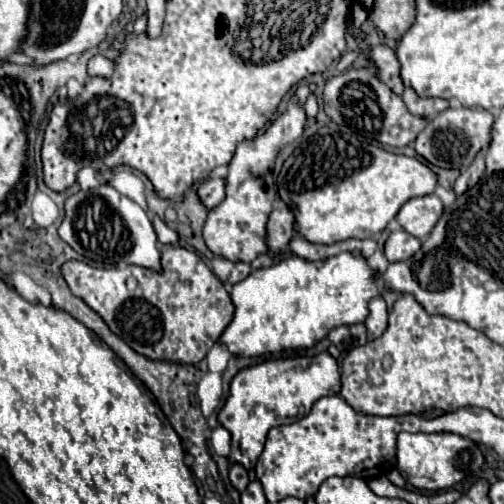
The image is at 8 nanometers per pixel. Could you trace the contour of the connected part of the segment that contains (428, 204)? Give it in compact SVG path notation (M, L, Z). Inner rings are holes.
M436 194L420 196L420 198L410 198L398 212L396 220L400 226L410 232L416 238L424 238L432 232L436 222L442 216L442 202Z

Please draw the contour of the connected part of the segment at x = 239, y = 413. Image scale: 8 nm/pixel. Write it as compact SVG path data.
M320 352L316 356L288 356L288 358L276 358L276 360L266 360L254 366L248 366L240 370L232 384L230 384L230 394L224 404L224 408L218 412L218 422L230 432L232 436L232 448L228 454L230 464L240 464L244 468L254 468L266 442L266 434L270 428L280 426L282 420L294 418L300 414L304 408L304 414L310 412L312 404L324 396L332 396L340 392L340 370L336 360L328 352Z

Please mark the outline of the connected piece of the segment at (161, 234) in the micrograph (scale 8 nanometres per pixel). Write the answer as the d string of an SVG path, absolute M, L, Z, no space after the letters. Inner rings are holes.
M156 218L156 220L154 220L154 230L156 230L158 240L160 240L162 244L172 244L172 246L178 246L178 242L180 242L178 234L176 234L172 228L168 228L168 226L164 224L164 220Z

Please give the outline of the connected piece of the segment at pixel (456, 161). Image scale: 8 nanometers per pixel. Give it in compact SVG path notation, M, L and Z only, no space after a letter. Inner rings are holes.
M458 108L458 110L444 110L440 112L428 126L418 134L414 148L416 152L426 158L430 164L440 168L468 168L476 160L480 150L486 150L492 140L492 126L494 126L494 114L482 108Z

